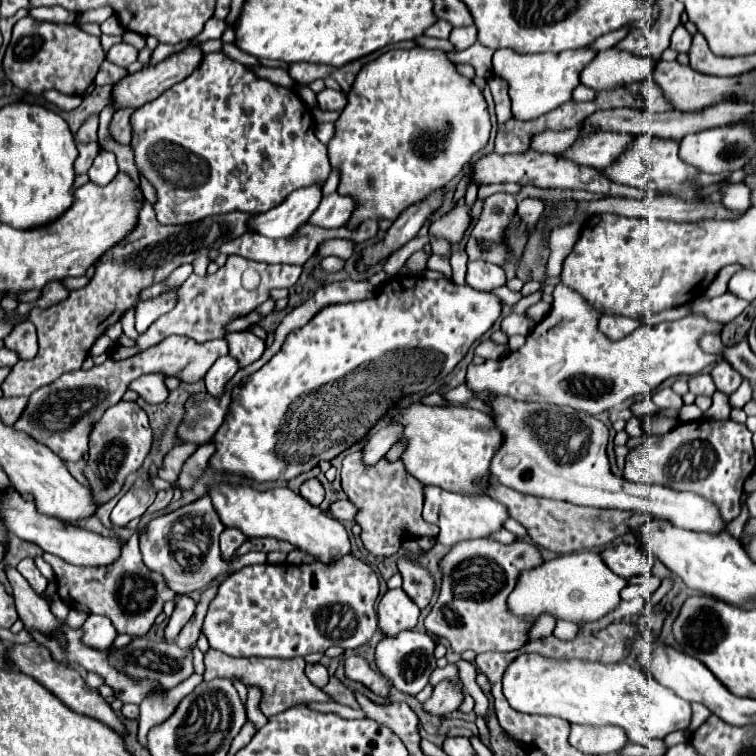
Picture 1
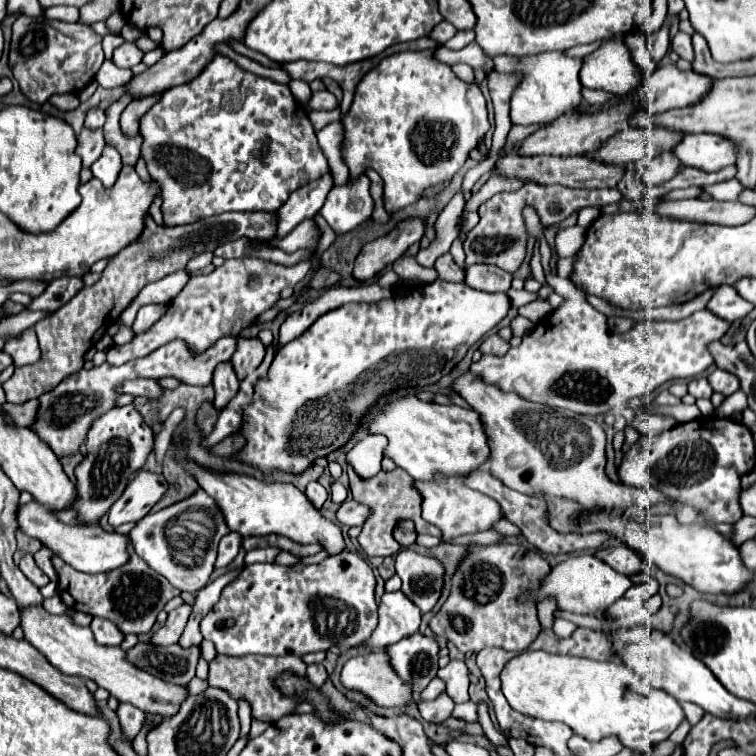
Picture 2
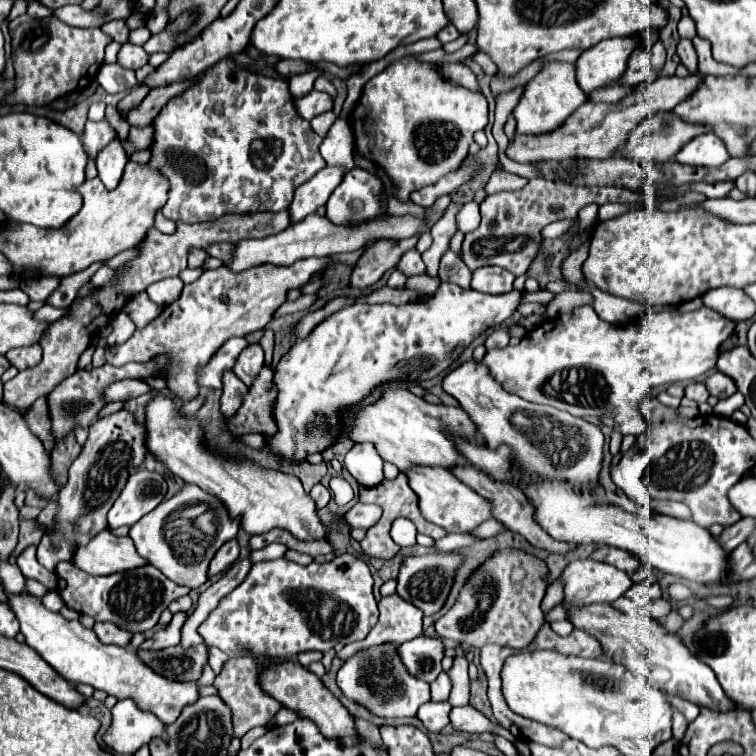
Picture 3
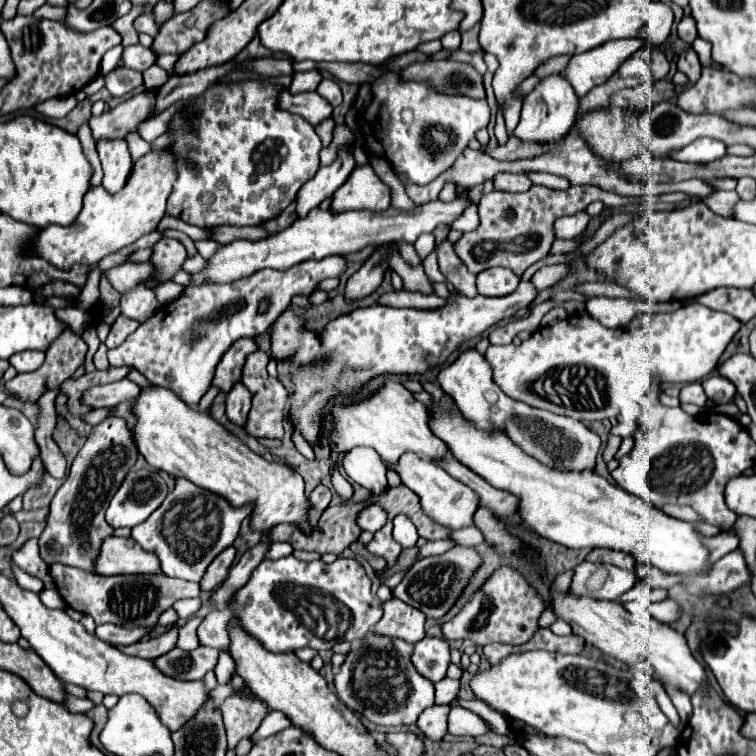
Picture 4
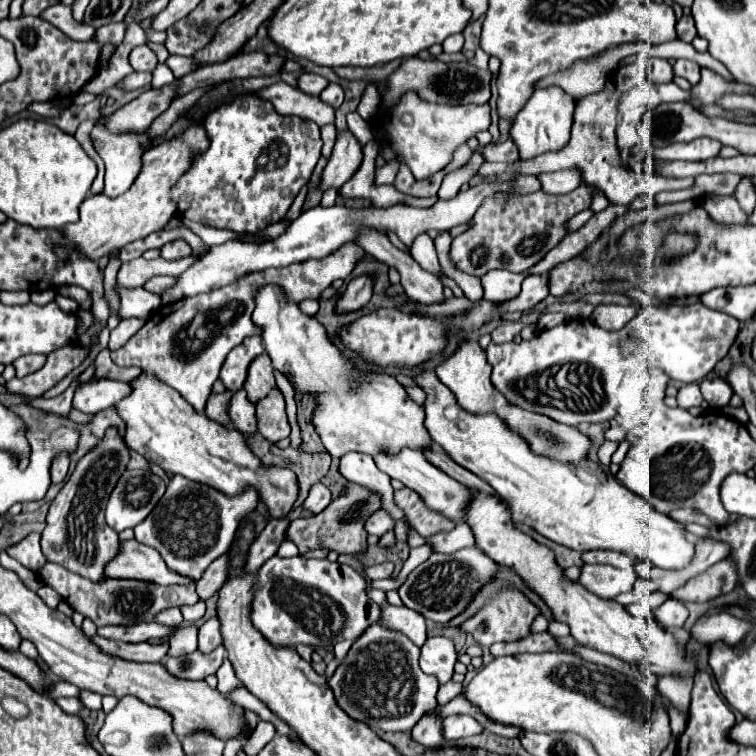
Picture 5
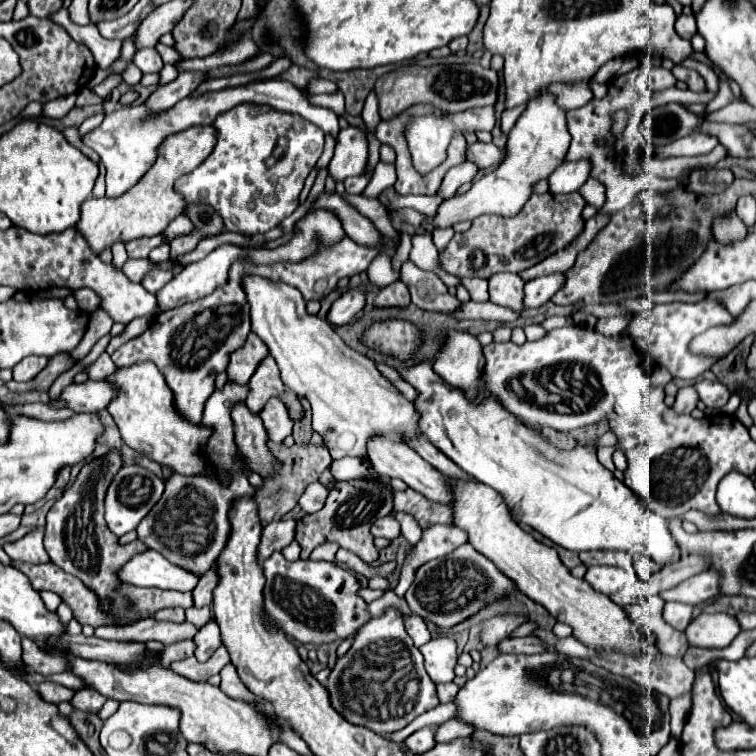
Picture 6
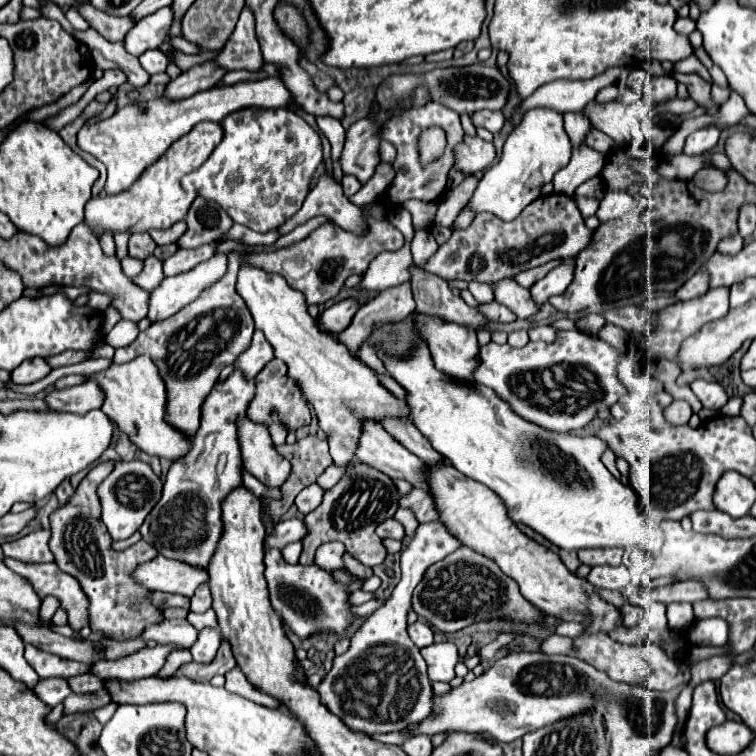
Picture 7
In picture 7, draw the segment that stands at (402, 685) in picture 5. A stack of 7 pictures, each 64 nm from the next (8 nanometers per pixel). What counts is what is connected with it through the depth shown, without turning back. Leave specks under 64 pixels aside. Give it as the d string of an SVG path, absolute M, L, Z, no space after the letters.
M420 524L400 556L402 578L388 602L384 602L352 636L350 650L334 658L332 670L318 686L326 708L354 732L400 732L408 724L424 720L432 710L432 686L426 674L426 662L406 632L406 616L412 608L412 592L420 584L428 566L452 554L462 544L440 524Z

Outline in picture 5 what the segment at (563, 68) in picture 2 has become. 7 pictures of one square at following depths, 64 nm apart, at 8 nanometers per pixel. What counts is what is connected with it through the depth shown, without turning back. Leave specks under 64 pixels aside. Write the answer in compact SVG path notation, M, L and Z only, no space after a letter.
M550 86L546 90L536 90L528 104L516 114L516 120L510 128L510 138L518 148L518 160L530 160L546 152L558 152L570 140L574 98L566 94L558 86Z

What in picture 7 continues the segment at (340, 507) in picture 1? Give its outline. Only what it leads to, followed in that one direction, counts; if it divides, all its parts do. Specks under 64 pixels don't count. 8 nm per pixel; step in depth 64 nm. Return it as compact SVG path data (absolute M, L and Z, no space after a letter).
M394 518L382 522L382 524L376 528L376 534L378 534L380 538L394 538L394 540L402 540L402 538L406 536L406 534L404 534L404 526L402 526L398 520L394 520Z

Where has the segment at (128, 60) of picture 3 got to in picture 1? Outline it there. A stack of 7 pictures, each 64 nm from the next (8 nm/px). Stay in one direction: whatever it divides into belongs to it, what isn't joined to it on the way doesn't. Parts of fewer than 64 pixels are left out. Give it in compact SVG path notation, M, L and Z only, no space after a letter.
M120 42L120 44L116 44L116 46L110 48L110 52L106 54L106 58L110 62L114 62L116 66L128 66L128 64L132 64L132 62L138 60L138 50L132 48L126 42Z

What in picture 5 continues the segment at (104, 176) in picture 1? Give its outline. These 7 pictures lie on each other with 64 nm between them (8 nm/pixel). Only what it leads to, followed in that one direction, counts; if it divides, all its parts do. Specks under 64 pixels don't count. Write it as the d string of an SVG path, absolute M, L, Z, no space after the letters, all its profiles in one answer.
M104 124L96 126L90 134L94 150L106 164L106 186L104 194L108 198L116 198L126 192L142 168L142 154L152 146L152 138L148 134L122 132L114 134L104 128Z

